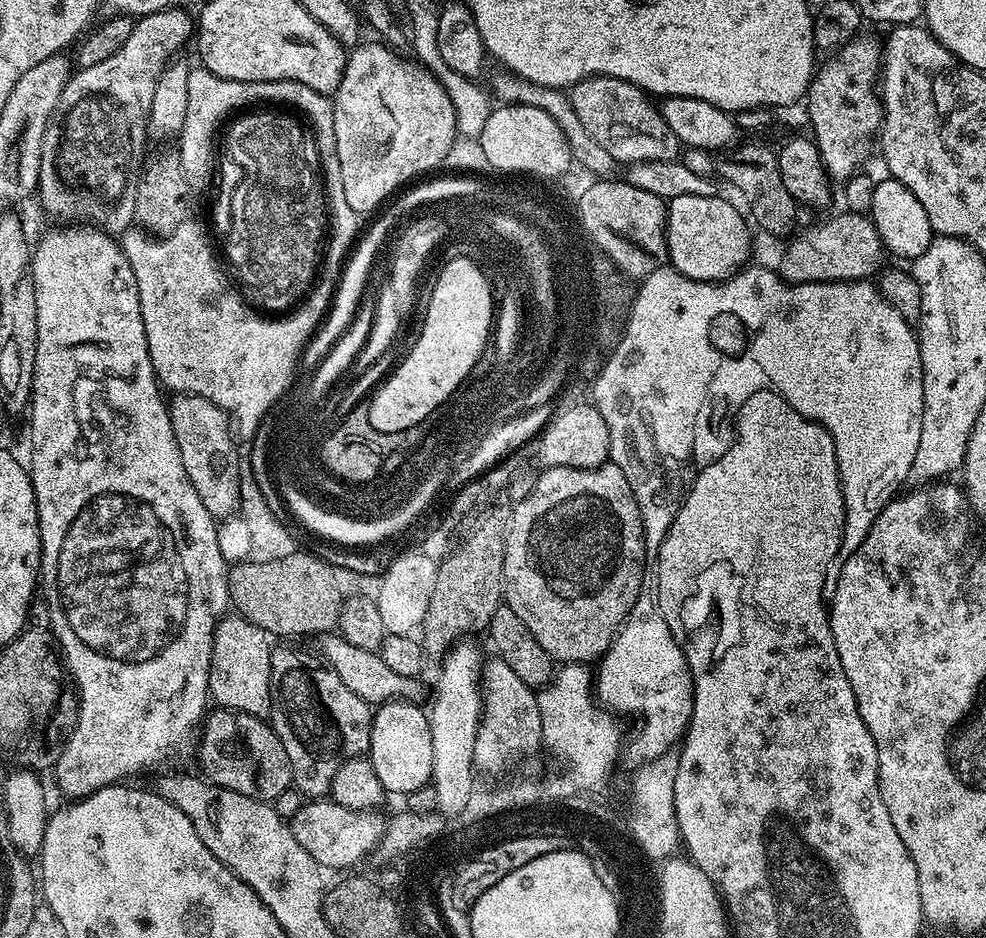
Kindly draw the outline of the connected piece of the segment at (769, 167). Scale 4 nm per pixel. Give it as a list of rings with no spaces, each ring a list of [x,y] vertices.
[[[737,143],[727,149],[716,160],[716,172],[719,179],[729,180],[730,183],[736,184],[737,190],[748,199],[748,204],[752,207],[751,219],[753,221],[756,219],[772,236],[785,235],[784,237],[787,237],[793,231],[792,223],[796,220],[798,205],[796,199],[790,194],[790,190],[786,190],[782,182],[776,152],[768,149],[764,144],[744,143]]]

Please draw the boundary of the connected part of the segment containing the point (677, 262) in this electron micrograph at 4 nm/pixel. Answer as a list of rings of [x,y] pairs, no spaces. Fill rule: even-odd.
[[[682,194],[678,198],[674,198],[673,200],[667,201],[666,207],[667,207],[667,210],[668,210],[668,225],[666,226],[666,242],[668,243],[668,264],[671,265],[671,267],[675,268],[676,271],[681,272],[681,274],[683,274],[686,278],[690,278],[691,280],[714,280],[714,281],[727,280],[729,276],[733,276],[733,274],[735,272],[739,272],[741,268],[745,267],[745,265],[747,265],[749,263],[748,251],[750,251],[751,248],[752,248],[752,240],[751,240],[750,237],[748,237],[749,221],[746,219],[746,216],[745,216],[746,221],[744,221],[743,214],[740,213],[739,210],[736,209],[735,206],[732,205],[730,201],[723,200],[722,196],[723,195],[720,195],[720,194],[717,194],[715,196],[699,196],[698,194]]]

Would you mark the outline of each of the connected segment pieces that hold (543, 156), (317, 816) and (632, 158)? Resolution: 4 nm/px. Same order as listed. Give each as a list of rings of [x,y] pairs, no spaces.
[[[505,104],[491,109],[489,118],[478,137],[479,144],[492,170],[500,172],[533,172],[533,177],[560,176],[573,163],[572,151],[566,142],[566,134],[546,114],[525,104]]]
[[[312,798],[290,817],[290,827],[294,838],[298,838],[298,843],[310,853],[310,858],[319,862],[321,868],[348,868],[363,856],[377,851],[386,827],[386,816],[382,813],[380,810],[359,812],[335,804],[330,798]]]
[[[591,76],[572,85],[570,99],[574,114],[582,118],[582,126],[586,126],[590,138],[604,144],[617,162],[629,165],[647,160],[674,160],[681,155],[682,145],[674,130],[666,126],[649,93],[638,86],[609,76]]]

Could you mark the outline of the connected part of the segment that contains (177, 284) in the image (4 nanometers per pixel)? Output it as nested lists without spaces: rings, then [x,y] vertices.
[[[203,66],[193,67],[188,73],[188,85],[186,86],[186,122],[180,127],[178,133],[180,168],[191,187],[198,190],[198,188],[206,187],[211,180],[213,183],[214,148],[212,152],[212,139],[216,136],[216,127],[220,123],[223,125],[237,110],[259,105],[256,104],[259,100],[269,100],[272,103],[269,105],[287,106],[289,109],[295,110],[307,121],[310,128],[310,123],[312,123],[312,128],[316,131],[316,152],[320,155],[321,165],[319,164],[319,167],[322,169],[322,183],[330,213],[330,235],[326,240],[326,255],[319,277],[312,285],[311,292],[304,297],[299,306],[279,318],[261,314],[253,308],[240,295],[234,287],[233,281],[226,275],[225,269],[214,251],[214,244],[210,236],[210,241],[208,241],[207,234],[194,222],[178,225],[172,233],[163,238],[153,238],[143,228],[133,226],[118,240],[134,270],[134,278],[138,282],[142,322],[146,330],[150,362],[156,371],[157,381],[165,389],[172,388],[173,393],[192,392],[195,396],[201,396],[214,402],[214,406],[218,406],[223,412],[228,413],[234,421],[235,431],[239,435],[241,432],[246,438],[252,438],[255,435],[256,428],[263,416],[275,406],[277,393],[282,392],[287,384],[296,351],[302,350],[303,340],[314,335],[317,331],[316,327],[325,319],[336,293],[337,281],[341,276],[341,269],[345,265],[346,257],[353,251],[362,232],[361,213],[350,210],[350,202],[346,202],[346,194],[342,191],[342,166],[338,162],[338,142],[334,142],[332,96],[327,92],[310,90],[310,86],[306,86],[303,82],[294,82],[293,80],[287,82],[271,80],[234,82],[230,78],[218,78],[218,74],[210,74],[210,70],[206,70]]]

